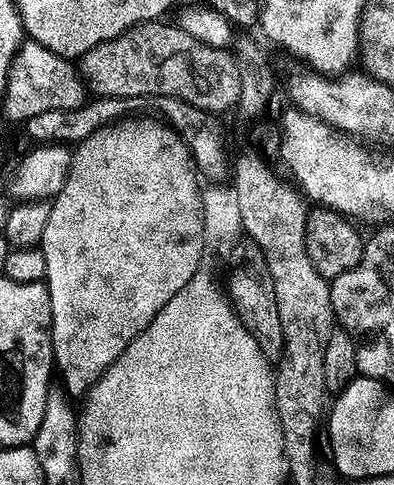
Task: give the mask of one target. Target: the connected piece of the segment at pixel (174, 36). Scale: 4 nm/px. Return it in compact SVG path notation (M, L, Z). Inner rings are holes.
M157 20L155 22L142 22L139 26L132 26L126 32L122 32L118 36L114 36L110 40L106 40L102 44L98 44L94 48L86 51L78 60L78 73L87 89L91 91L97 98L137 98L138 96L146 96L153 94L156 98L158 96L166 96L167 98L177 98L183 102L194 104L203 110L209 110L212 114L217 116L223 115L223 110L228 110L237 105L240 96L240 77L236 71L236 64L233 55L227 49L220 49L218 47L208 47L202 43L201 40L196 40L194 37L187 35L186 32L180 30L176 24L167 26L167 21Z

